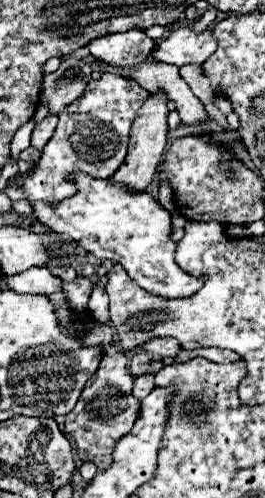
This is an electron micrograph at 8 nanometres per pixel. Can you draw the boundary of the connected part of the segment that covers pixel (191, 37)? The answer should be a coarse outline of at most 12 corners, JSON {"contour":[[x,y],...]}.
{"contour":[[210,29],[172,31],[152,55],[182,67],[202,65],[214,51]]}

